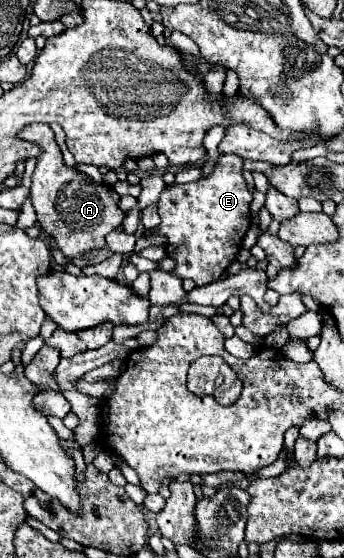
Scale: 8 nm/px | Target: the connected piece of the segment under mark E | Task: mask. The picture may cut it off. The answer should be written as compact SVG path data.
M221 155L207 179L169 185L161 191L161 225L155 233L167 239L167 255L177 261L173 273L181 279L193 279L199 287L215 283L241 251L245 233L251 227L251 201L253 195L243 179L243 159L235 155Z

